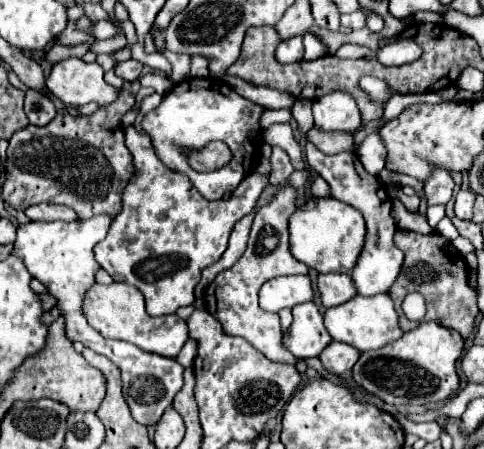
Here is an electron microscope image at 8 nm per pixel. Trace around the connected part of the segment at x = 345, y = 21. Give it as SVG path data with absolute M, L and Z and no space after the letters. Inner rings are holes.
M350 13L350 15L342 15L340 17L342 27L350 27L350 29L360 29L364 27L364 15L360 13Z

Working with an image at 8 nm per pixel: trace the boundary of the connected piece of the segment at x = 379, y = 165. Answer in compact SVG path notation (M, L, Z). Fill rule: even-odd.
M378 133L368 135L368 139L364 139L360 143L360 147L358 147L356 153L358 153L358 159L362 161L364 169L370 175L378 175L378 171L384 169L384 165L386 165L388 151L386 151L386 145L384 145L384 141L380 139Z

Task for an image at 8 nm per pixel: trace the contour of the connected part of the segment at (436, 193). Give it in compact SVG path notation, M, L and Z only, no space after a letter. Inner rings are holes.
M436 171L426 183L424 183L424 193L428 197L428 205L446 205L452 197L454 181L446 171Z

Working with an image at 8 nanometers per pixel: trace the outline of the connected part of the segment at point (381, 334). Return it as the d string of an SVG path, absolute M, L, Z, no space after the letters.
M356 295L348 303L342 303L334 309L326 309L324 313L324 325L332 339L344 341L358 351L368 351L368 349L380 349L404 335L404 331L398 325L398 313L394 311L394 303L390 295L376 295L376 297L360 297Z

